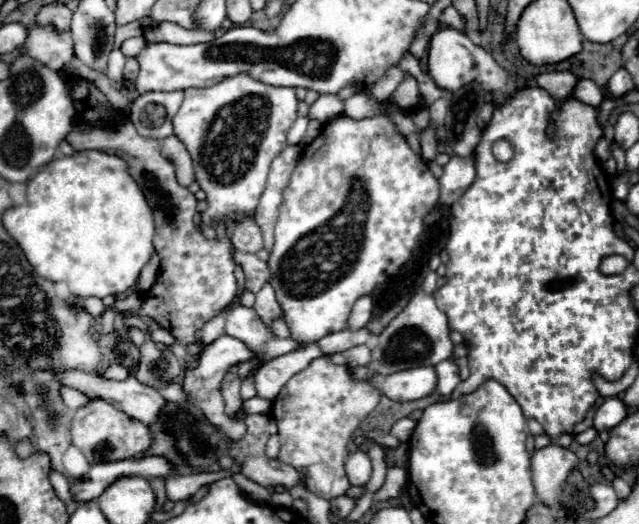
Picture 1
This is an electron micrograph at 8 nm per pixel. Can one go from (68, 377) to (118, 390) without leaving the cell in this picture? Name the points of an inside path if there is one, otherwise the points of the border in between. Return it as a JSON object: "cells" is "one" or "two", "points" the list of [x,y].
{"cells":"one","points":[[93,383]]}

